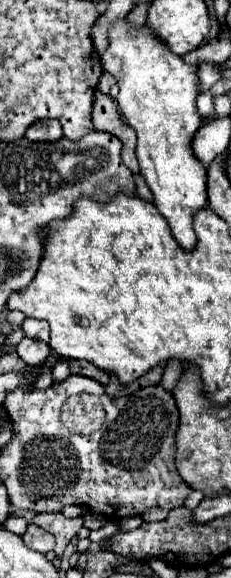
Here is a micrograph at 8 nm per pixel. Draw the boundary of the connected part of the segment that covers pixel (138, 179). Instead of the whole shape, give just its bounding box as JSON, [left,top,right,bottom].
[134,174,153,202]

